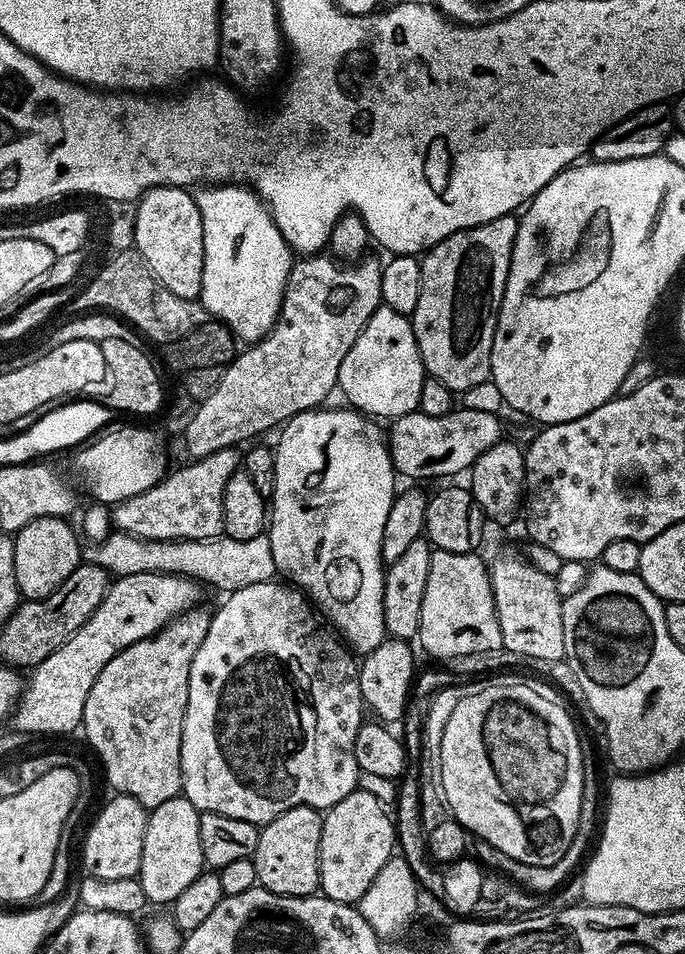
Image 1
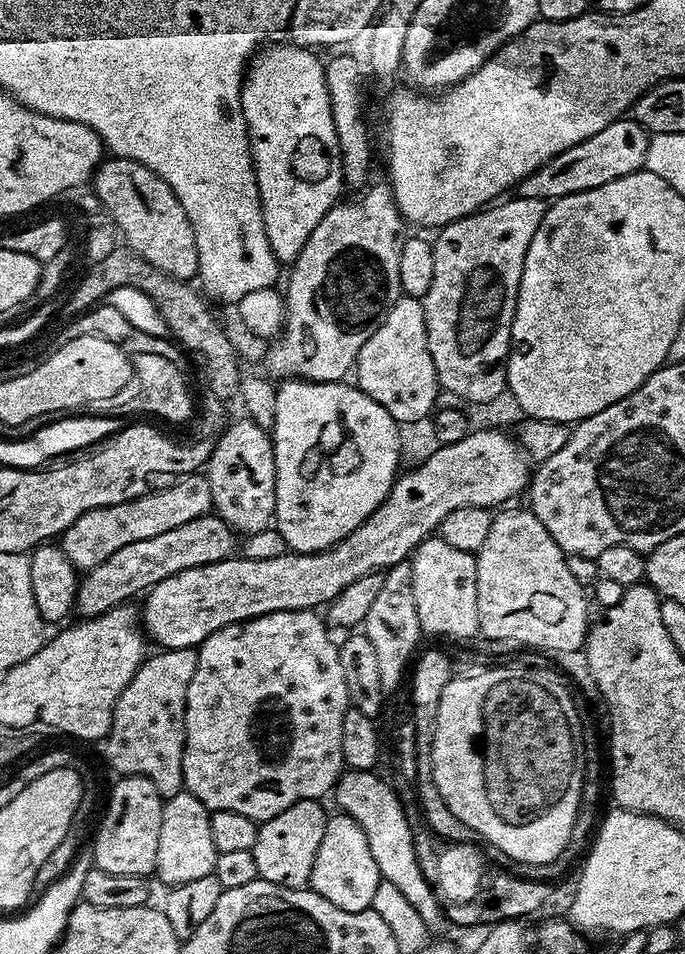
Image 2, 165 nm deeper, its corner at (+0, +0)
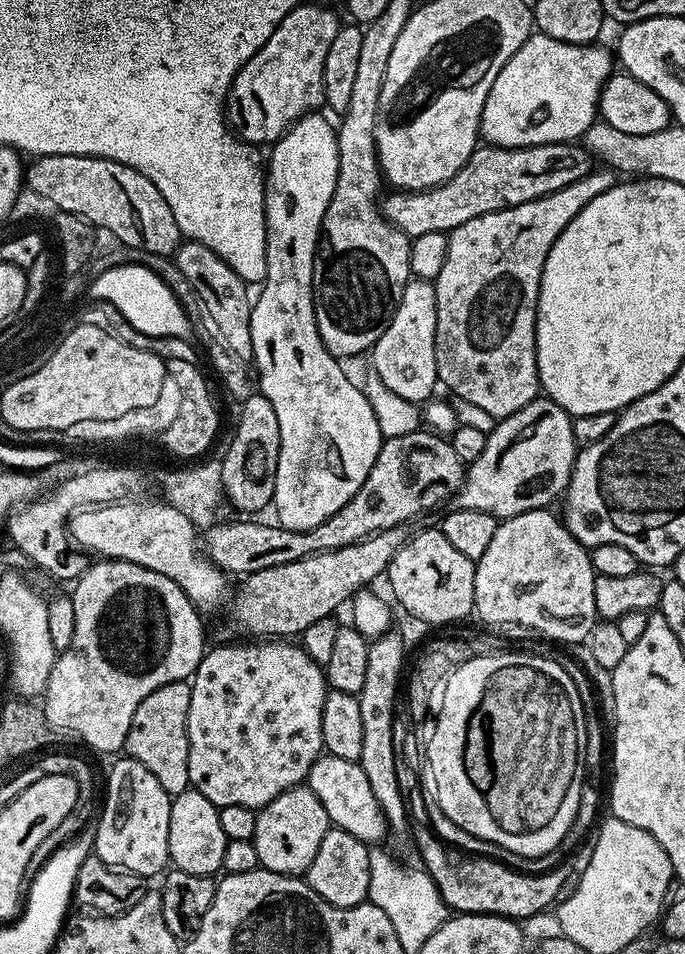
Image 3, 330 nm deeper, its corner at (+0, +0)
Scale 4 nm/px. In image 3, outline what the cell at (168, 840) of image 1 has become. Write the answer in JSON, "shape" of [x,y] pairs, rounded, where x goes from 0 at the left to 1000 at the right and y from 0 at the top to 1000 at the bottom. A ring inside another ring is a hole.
{"shape":[[[277,824],[266,832],[251,835],[245,899],[255,913],[314,919],[315,913],[320,915],[326,911],[326,895],[333,882],[333,875],[324,870],[321,848],[301,836],[301,832]]]}

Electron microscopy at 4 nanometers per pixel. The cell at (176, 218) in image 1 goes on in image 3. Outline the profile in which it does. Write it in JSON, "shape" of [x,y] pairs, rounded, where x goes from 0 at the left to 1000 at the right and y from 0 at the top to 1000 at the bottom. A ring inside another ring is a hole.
{"shape":[[[91,161],[89,164],[54,164],[38,176],[38,197],[54,200],[66,209],[73,209],[89,223],[101,222],[117,226],[142,240],[153,239],[164,247],[171,247],[174,255],[182,260],[213,262],[231,270],[250,269],[266,255],[260,241],[260,233],[254,233],[254,220],[242,216],[242,208],[201,178],[147,164],[109,164]]]}

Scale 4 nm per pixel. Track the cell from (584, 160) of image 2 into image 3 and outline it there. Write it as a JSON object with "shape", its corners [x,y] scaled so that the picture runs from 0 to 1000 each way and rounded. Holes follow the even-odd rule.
{"shape":[[[841,149],[772,155],[696,153],[663,187],[615,201],[568,200],[568,205],[559,206],[558,221],[572,236],[599,249],[610,245],[653,245],[674,237],[674,233],[686,233],[686,229],[704,229],[704,224],[762,216],[762,212],[809,203],[866,179],[864,171],[866,162]]]}

